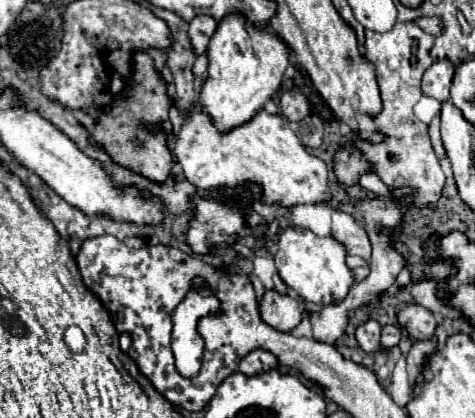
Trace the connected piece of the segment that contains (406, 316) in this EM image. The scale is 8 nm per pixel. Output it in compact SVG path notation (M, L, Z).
M410 304L400 310L398 324L416 340L430 340L438 326L434 314L420 304Z

